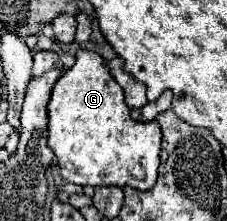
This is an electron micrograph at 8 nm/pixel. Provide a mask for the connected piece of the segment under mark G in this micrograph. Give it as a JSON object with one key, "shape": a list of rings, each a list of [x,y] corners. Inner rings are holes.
{"shape":[[[79,49],[75,65],[55,83],[49,101],[49,147],[53,149],[61,177],[77,185],[129,185],[149,189],[155,185],[161,153],[161,129],[157,121],[133,121],[121,87],[111,77],[107,63],[95,51]]]}

